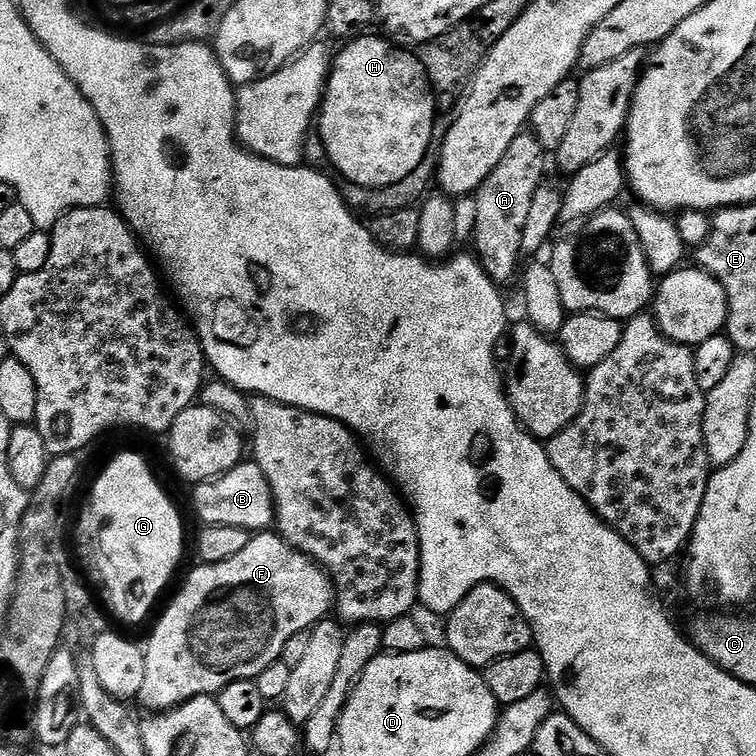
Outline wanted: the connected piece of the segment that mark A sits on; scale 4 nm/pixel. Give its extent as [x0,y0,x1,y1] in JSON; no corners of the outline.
[472,131,546,286]

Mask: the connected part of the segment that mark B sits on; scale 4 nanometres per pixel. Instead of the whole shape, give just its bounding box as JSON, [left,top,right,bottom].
[192,462,276,533]

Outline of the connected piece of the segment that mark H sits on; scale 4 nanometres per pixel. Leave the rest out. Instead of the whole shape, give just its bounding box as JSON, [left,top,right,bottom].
[318,34,436,188]

